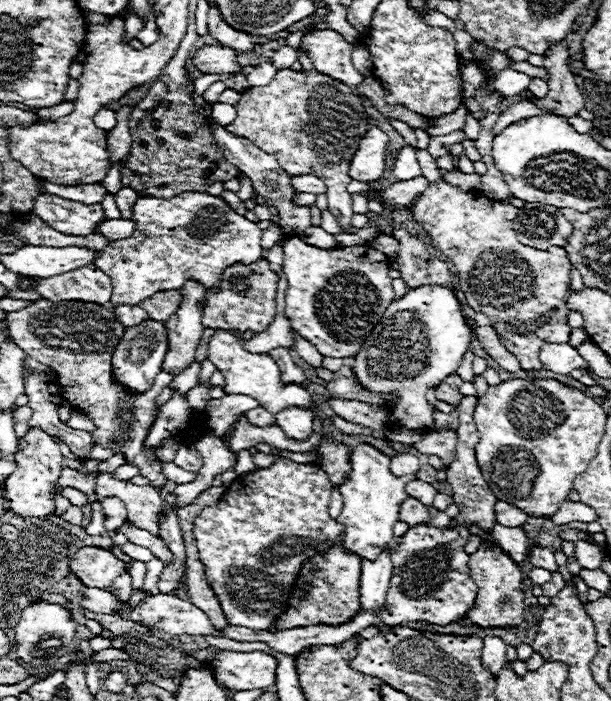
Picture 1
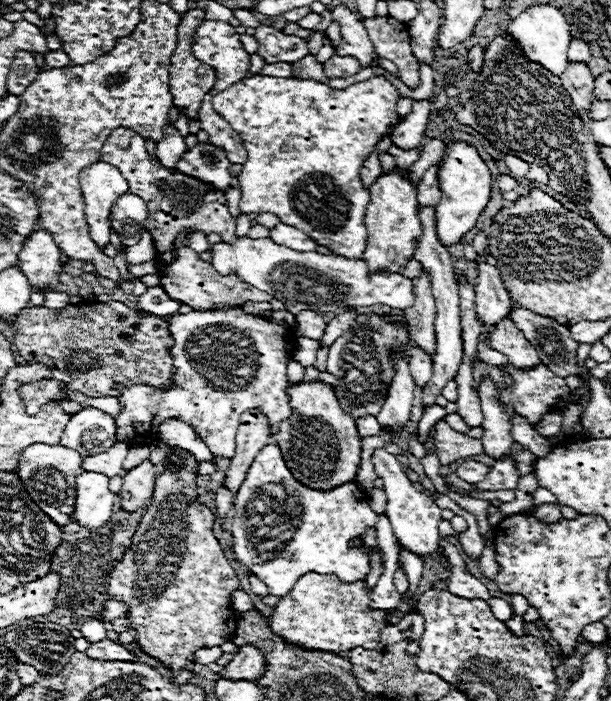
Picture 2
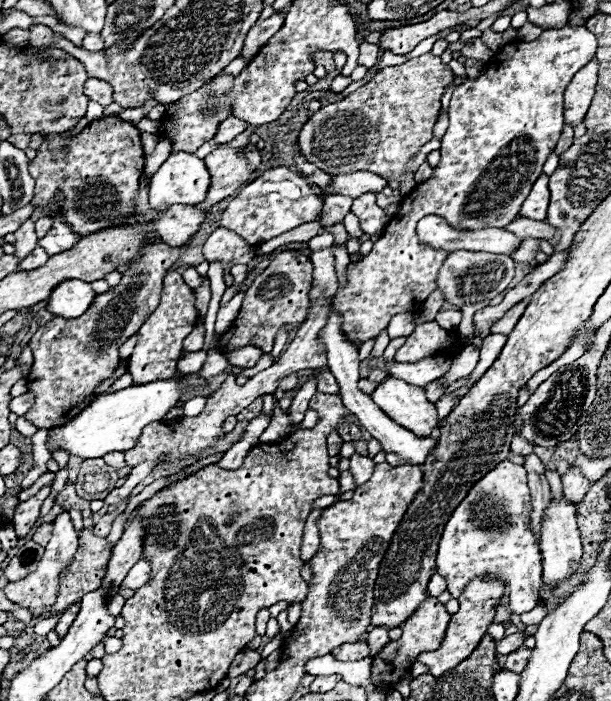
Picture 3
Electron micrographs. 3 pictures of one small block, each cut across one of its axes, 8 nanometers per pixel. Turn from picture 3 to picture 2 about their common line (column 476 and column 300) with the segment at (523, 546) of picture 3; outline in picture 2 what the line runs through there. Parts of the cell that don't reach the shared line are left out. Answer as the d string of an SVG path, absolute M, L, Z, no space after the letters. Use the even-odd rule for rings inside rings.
M276 444L264 446L254 462L248 468L248 474L240 486L240 490L234 496L234 518L232 518L232 542L230 548L236 556L236 560L248 568L254 576L258 576L274 596L286 596L294 584L304 576L306 572L320 572L320 574L336 574L344 582L362 580L368 576L368 552L366 548L350 548L348 542L356 536L362 538L364 530L368 526L376 526L378 514L368 506L362 488L356 482L348 482L342 486L336 486L336 490L310 490L304 488L288 470L282 452Z

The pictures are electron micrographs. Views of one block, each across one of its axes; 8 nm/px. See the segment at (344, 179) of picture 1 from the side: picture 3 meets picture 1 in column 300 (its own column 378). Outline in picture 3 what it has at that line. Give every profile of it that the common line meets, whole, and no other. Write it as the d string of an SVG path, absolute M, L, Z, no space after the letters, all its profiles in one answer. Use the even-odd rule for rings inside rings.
M422 54L400 66L382 68L368 84L352 92L340 102L322 106L300 130L298 146L302 156L316 164L320 170L336 176L348 172L374 172L384 178L396 178L404 174L404 166L410 156L428 140L432 140L432 128L440 112L440 98L448 84L452 84L454 72L440 62L440 56Z

